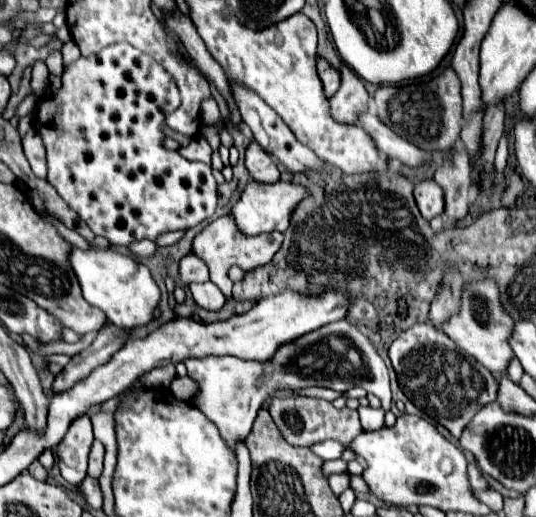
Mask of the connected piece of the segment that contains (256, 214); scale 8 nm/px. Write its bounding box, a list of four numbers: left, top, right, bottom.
[231,181,307,235]

